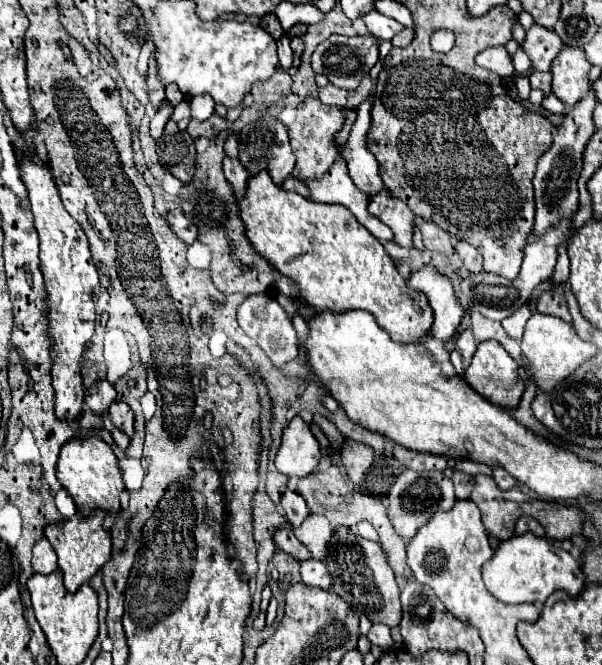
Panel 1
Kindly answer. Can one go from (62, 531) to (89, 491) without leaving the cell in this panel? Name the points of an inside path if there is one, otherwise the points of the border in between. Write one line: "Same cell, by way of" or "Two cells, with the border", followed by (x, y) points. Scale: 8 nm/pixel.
Two cells, with the border (78, 513), (86, 517), (98, 509), (106, 513)

